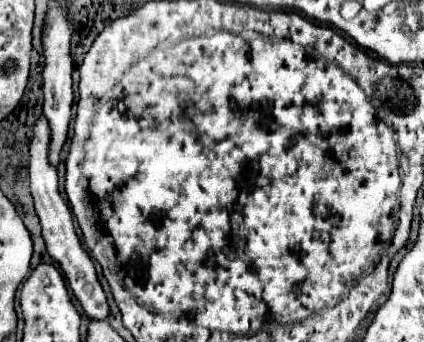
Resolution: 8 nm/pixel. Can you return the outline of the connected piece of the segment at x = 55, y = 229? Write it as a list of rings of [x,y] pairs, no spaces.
[[[41,116],[35,124],[35,136],[31,140],[31,164],[29,164],[29,172],[31,172],[31,194],[35,198],[35,210],[37,216],[41,220],[41,228],[43,228],[43,240],[47,244],[47,252],[49,256],[61,266],[61,270],[67,276],[67,282],[75,294],[75,298],[79,300],[81,308],[85,310],[85,314],[91,320],[109,320],[109,306],[107,306],[107,296],[97,280],[97,270],[95,264],[91,260],[91,256],[87,254],[87,250],[81,246],[79,236],[75,234],[73,228],[73,220],[71,220],[71,210],[67,206],[67,202],[61,198],[59,194],[59,186],[57,186],[57,170],[49,164],[47,160],[47,148],[49,144],[49,124],[47,120]]]

